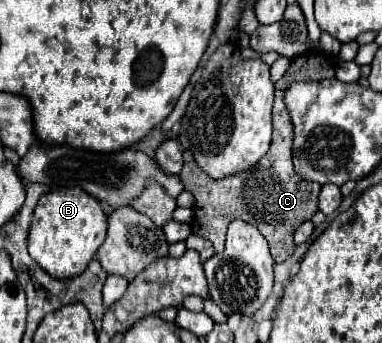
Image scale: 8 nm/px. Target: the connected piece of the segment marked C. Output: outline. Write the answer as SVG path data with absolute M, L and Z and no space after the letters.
M305 52L299 58L291 60L289 70L285 76L275 84L275 106L273 106L273 140L269 152L259 160L257 166L245 170L241 174L233 174L223 180L211 180L199 166L193 162L193 156L185 150L185 164L183 164L183 186L195 196L195 218L191 222L193 234L211 240L217 252L223 252L225 244L225 230L227 224L235 218L251 222L269 242L271 256L279 264L295 252L293 234L295 230L311 220L319 210L319 184L311 184L307 180L297 178L293 172L293 124L289 122L289 114L283 106L283 90L293 80L323 80L333 76L333 64L327 54L321 52Z

